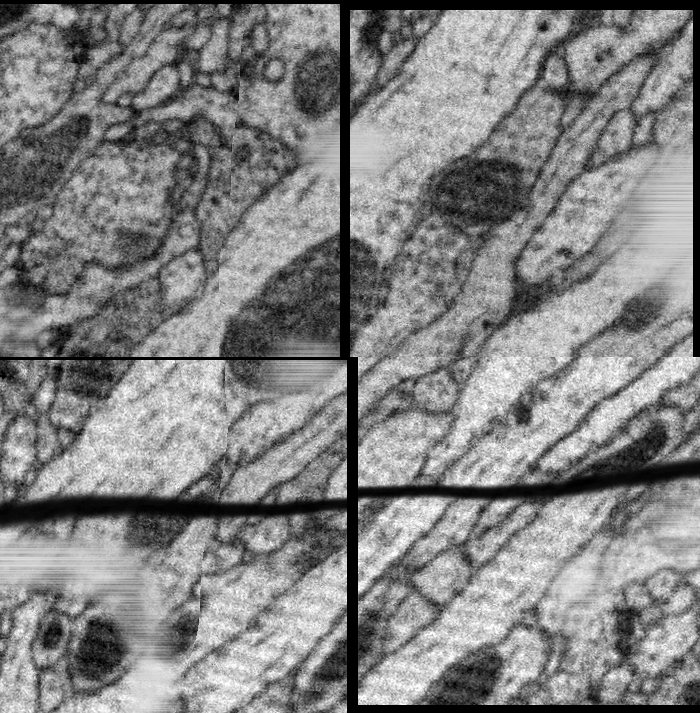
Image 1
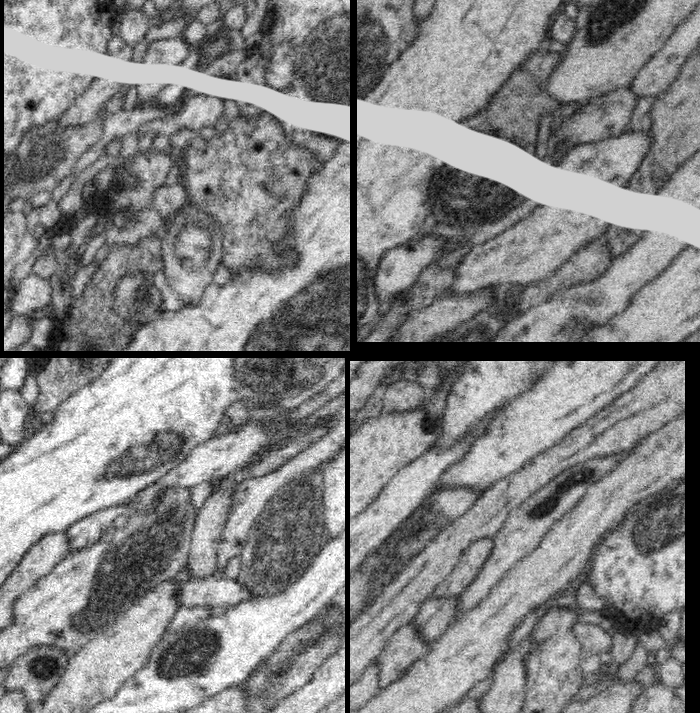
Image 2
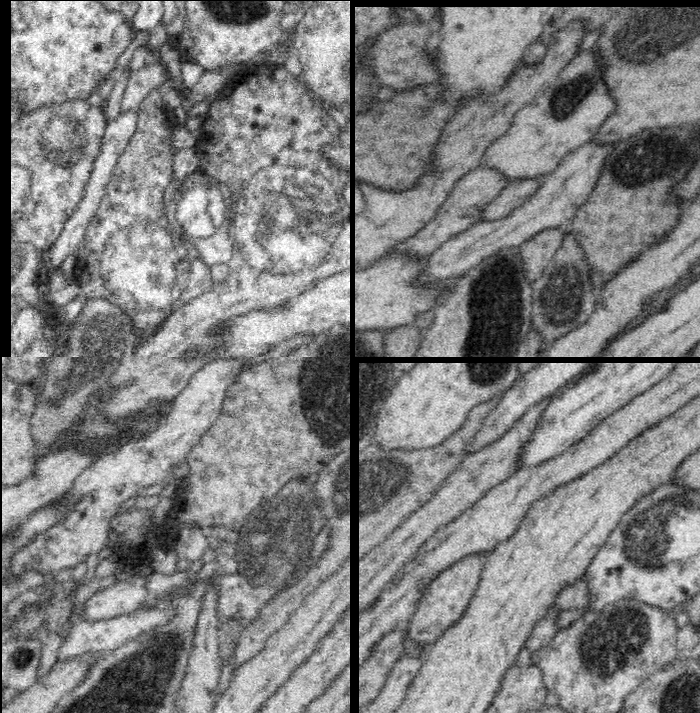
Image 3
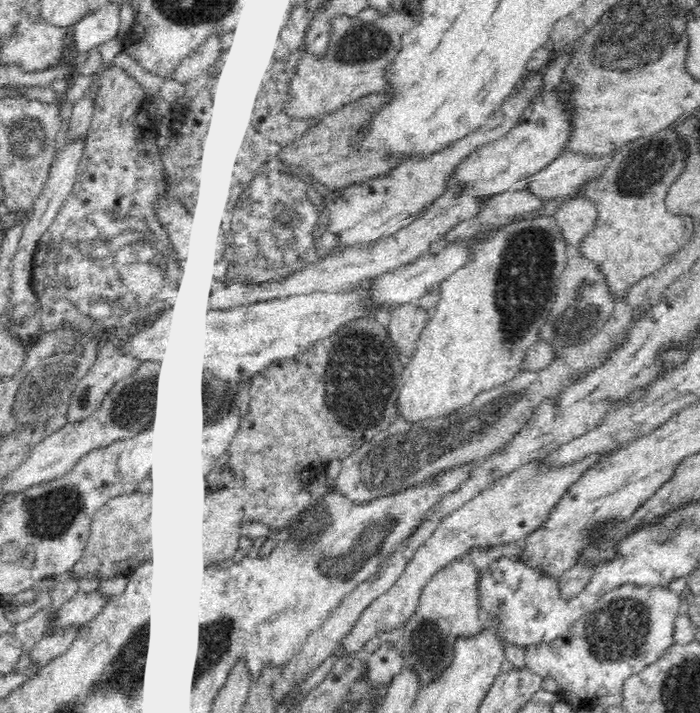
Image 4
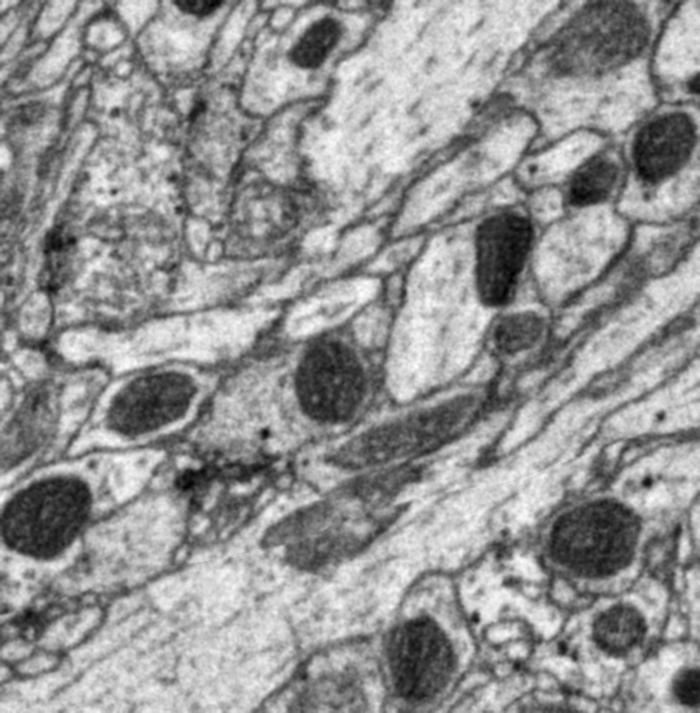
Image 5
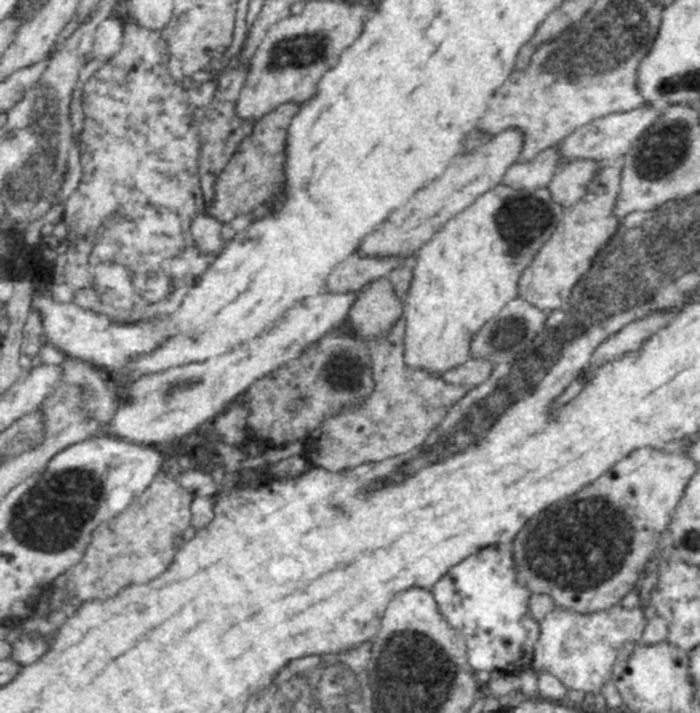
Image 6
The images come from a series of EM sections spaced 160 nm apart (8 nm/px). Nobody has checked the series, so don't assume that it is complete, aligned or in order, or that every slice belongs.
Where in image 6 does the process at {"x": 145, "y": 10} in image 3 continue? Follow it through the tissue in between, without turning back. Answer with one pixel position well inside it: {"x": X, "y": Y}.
{"x": 108, "y": 42}

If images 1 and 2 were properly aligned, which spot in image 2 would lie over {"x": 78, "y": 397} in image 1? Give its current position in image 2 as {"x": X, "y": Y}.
{"x": 72, "y": 388}

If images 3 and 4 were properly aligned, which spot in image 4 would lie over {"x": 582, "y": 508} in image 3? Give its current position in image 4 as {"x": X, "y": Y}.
{"x": 603, "y": 502}

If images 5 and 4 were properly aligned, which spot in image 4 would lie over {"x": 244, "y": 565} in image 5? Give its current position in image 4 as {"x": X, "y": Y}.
{"x": 270, "y": 569}

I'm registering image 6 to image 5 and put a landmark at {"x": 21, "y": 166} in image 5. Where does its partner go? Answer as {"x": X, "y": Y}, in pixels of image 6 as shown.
{"x": 33, "y": 163}

